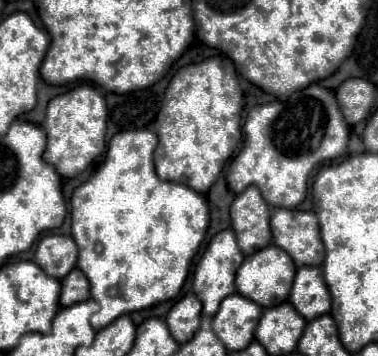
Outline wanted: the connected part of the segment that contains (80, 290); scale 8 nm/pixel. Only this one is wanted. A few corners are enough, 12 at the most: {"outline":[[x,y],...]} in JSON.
{"outline":[[73,268],[61,280],[61,306],[89,298],[89,280]]}

